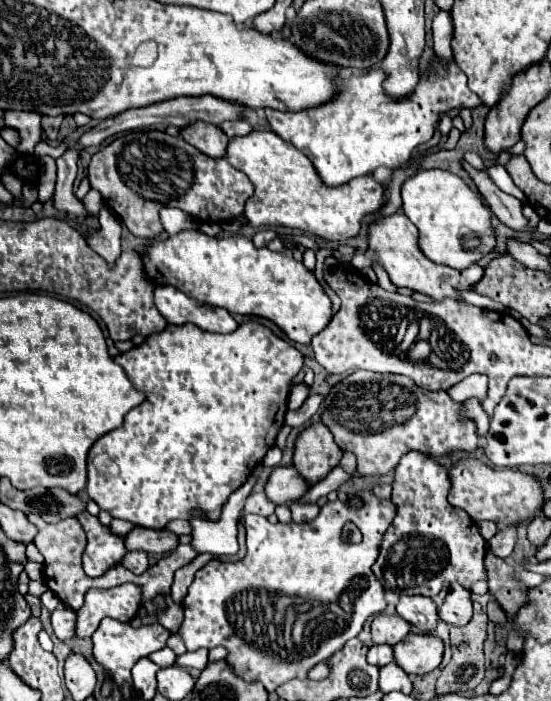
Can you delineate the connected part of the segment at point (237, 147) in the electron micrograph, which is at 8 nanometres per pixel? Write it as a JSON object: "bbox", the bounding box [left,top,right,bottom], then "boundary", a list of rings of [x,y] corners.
{"bbox":[226,131,384,241],"boundary":[[[252,131],[246,137],[230,139],[226,159],[246,173],[256,187],[244,211],[244,217],[254,227],[282,225],[310,231],[328,241],[346,241],[358,235],[364,215],[376,213],[384,205],[384,185],[372,175],[356,177],[340,187],[328,187],[320,181],[312,161],[274,131]]]}

